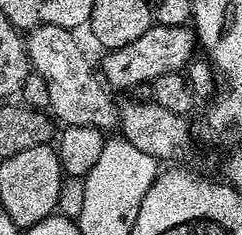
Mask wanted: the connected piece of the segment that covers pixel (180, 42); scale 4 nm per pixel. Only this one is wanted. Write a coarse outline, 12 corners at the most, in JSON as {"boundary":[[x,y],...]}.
{"boundary":[[153,23],[103,54],[102,77],[132,91],[181,72],[198,42],[188,25]]}

